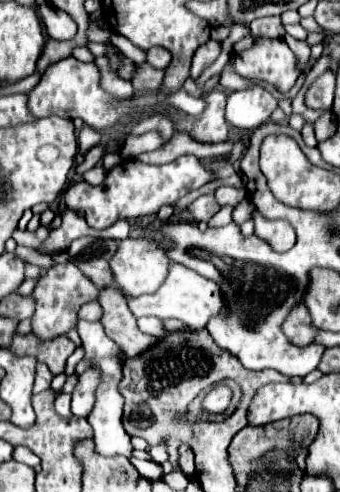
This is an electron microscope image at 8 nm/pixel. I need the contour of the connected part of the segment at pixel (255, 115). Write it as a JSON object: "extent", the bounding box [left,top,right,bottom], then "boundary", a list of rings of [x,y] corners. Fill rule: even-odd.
{"extent":[226,87,278,131],"boundary":[[[250,87],[228,95],[226,121],[238,129],[252,131],[266,123],[276,109],[278,101],[262,87]]]}

